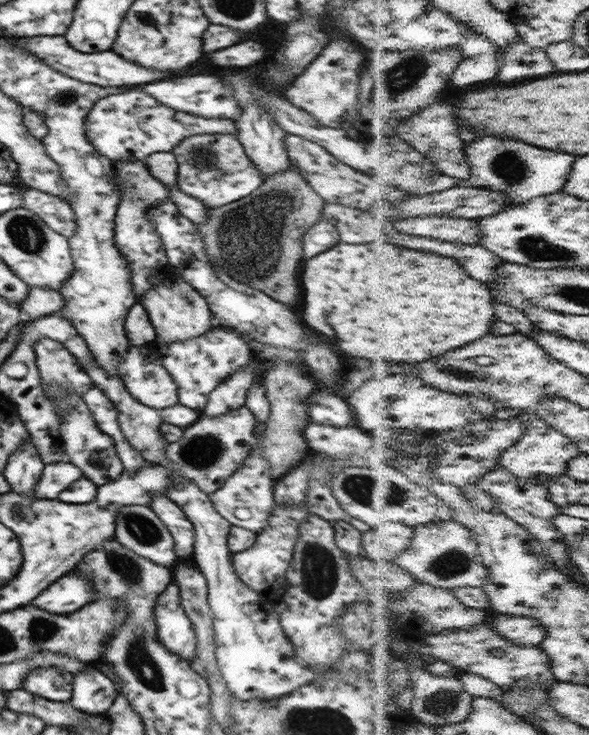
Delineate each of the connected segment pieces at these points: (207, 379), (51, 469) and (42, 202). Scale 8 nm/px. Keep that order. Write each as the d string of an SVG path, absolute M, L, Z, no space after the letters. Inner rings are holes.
M218 328L188 340L158 342L156 336L153 344L162 354L162 364L178 387L178 400L188 408L200 411L206 406L208 396L222 384L222 381L238 372L249 360L255 358L249 344L236 333Z
M66 460L45 464L41 479L34 487L36 490L32 498L56 499L66 487L76 479L82 478L82 471Z
M36 189L22 191L22 207L37 214L51 229L69 239L77 229L75 214L68 202Z

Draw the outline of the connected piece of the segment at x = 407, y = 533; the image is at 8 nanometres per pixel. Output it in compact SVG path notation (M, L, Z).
M377 522L373 527L363 528L361 552L367 558L379 562L396 562L414 542L416 528L406 523Z

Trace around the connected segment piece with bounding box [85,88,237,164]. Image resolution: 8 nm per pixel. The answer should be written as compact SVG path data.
M134 88L130 92L98 100L86 117L85 131L94 148L115 164L118 159L142 161L155 152L173 152L184 138L194 134L237 134L237 126L227 118L214 120L176 112L146 92Z

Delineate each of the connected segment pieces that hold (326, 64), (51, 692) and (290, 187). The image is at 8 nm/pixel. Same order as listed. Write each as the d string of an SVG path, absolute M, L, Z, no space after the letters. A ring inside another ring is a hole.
M334 36L334 42L328 44L328 48L322 50L321 56L316 57L286 88L282 94L294 106L309 112L320 124L330 128L347 129L358 118L356 100L358 87L360 86L360 70L364 64L364 56L360 56L360 50L346 40L338 40Z
M60 668L34 670L26 678L24 690L34 696L40 696L54 702L69 701L73 693L72 679L71 672L62 672Z
M295 166L268 176L252 194L224 206L213 208L204 224L197 224L197 232L202 237L205 254L214 265L220 267L226 275L246 284L250 289L261 291L264 295L294 308L298 304L300 288L298 274L302 260L302 236L321 218L325 200L307 183Z

